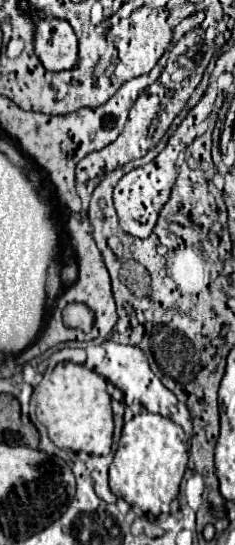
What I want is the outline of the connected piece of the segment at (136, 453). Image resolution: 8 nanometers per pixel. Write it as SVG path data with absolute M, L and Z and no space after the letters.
M154 413L134 415L122 429L114 461L110 465L110 489L126 503L140 507L144 513L160 515L178 497L178 487L188 463L186 435L180 425Z

